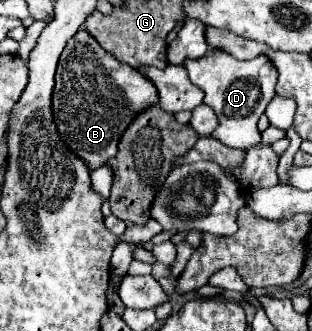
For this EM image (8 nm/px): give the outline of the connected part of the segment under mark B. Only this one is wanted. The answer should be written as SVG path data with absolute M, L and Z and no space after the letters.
M86 30L74 34L66 44L54 80L52 114L56 116L56 128L68 148L72 148L72 154L80 156L92 170L116 156L124 128L140 110L158 102L158 92L152 88L152 82L116 60Z

